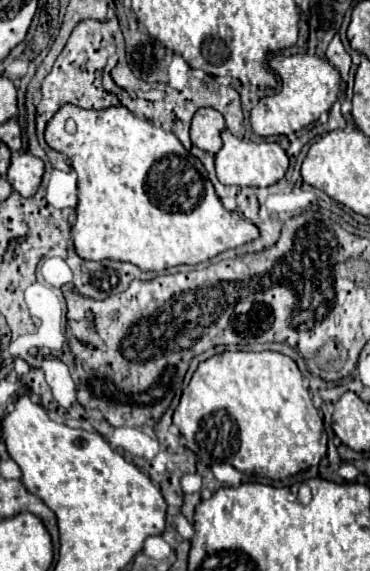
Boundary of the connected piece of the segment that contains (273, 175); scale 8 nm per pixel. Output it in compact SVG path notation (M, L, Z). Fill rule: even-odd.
M228 129L222 133L222 149L214 155L216 157L216 173L220 183L224 185L240 185L240 187L268 187L280 181L288 169L288 155L284 149L274 141L254 143L248 139L234 137Z

